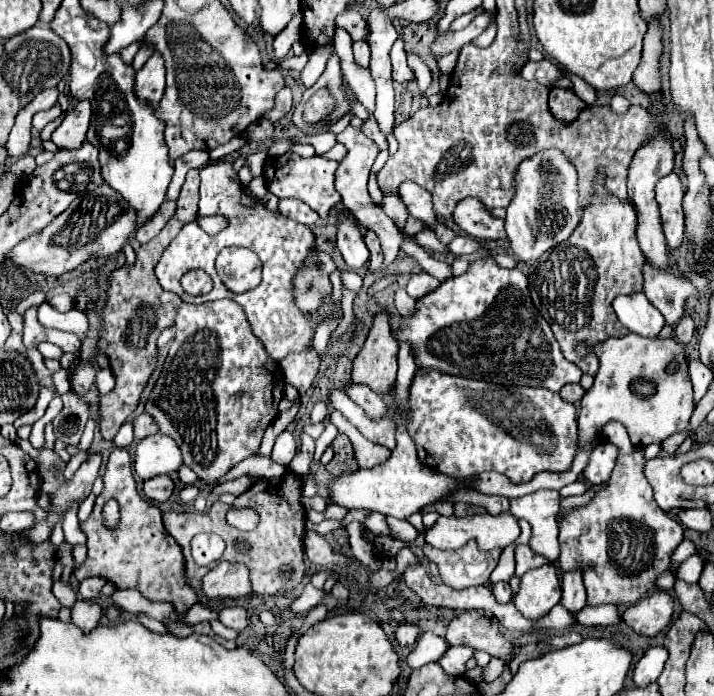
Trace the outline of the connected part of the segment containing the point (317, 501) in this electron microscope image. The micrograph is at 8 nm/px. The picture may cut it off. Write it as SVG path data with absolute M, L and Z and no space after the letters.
M315 495L315 497L303 497L303 509L309 511L309 509L315 509L315 511L325 511L327 507L327 501L321 497L321 495Z

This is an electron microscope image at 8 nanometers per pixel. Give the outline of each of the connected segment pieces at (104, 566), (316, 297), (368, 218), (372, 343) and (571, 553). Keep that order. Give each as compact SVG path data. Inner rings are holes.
M119 449L119 457L109 457L107 469L103 475L103 491L97 495L91 517L81 523L81 531L87 535L87 559L75 569L77 581L85 577L103 577L111 581L117 589L137 589L149 601L169 601L175 607L177 617L185 617L189 607L199 599L197 591L187 583L185 577L185 557L181 545L167 533L161 521L159 507L145 503L139 497L133 475L131 475L131 457L125 449ZM109 499L119 503L119 523L109 529L103 525L103 507Z
M315 251L313 255L309 255L309 261L305 261L305 269L297 273L293 281L297 287L297 305L301 305L305 313L319 307L321 297L325 293L331 293L329 275L333 273L333 269L335 269L333 259L323 251ZM315 263L319 263L321 267L315 269Z
M347 127L343 133L339 133L337 143L345 145L347 153L345 153L345 157L341 159L341 163L339 163L337 171L335 171L335 189L337 189L337 193L341 195L343 205L351 211L351 215L353 215L365 229L375 231L377 239L381 241L381 249L383 249L383 253L385 253L385 265L387 265L387 263L391 263L391 261L397 257L399 247L401 247L401 243L403 243L403 235L401 235L401 231L393 225L393 221L385 215L385 211L383 211L381 207L377 207L377 205L373 203L373 199L369 197L369 193L367 193L367 179L369 179L369 173L371 173L371 165L373 165L377 153L379 153L379 147L377 147L369 137L365 137L359 129L355 129L355 127Z
M379 311L373 319L363 349L353 361L351 379L369 385L377 393L387 393L395 383L399 343L393 337L391 313Z
M639 449L633 455L619 455L607 485L601 491L597 491L587 505L571 509L561 517L559 525L561 555L557 563L563 573L581 569L589 605L603 605L603 603L633 605L635 601L645 597L645 593L653 589L655 577L669 569L669 557L673 549L683 541L681 525L675 519L671 519L663 509L657 509L657 503L653 501L653 489L643 475L643 465L645 465L643 449ZM615 555L621 555L621 567L615 563Z

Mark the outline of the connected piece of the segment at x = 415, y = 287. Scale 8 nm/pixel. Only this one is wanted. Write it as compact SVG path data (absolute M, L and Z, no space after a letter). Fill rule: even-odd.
M421 271L421 273L411 275L411 279L409 279L409 283L407 283L407 293L409 293L413 299L419 299L419 297L423 297L425 293L431 293L433 289L437 289L439 285L441 285L441 283L439 283L435 277L431 277L429 273Z

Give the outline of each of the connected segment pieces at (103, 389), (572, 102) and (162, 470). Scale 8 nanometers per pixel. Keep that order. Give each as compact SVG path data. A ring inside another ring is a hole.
M102 369L96 375L96 386L99 393L108 393L115 386L115 378L110 369Z
M553 87L549 93L549 109L557 119L573 121L573 119L577 119L577 113L583 107L585 107L585 103L571 89Z
M163 433L149 435L141 439L135 447L135 471L141 479L171 475L181 465L181 451L177 443Z

